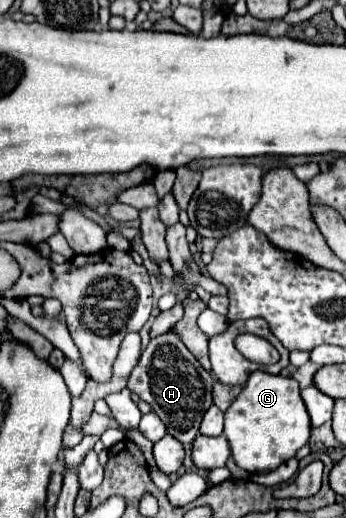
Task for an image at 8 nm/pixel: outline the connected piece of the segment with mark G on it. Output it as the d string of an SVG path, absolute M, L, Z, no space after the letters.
M253 372L241 390L241 394L231 402L225 412L225 430L223 430L231 458L235 464L249 474L271 472L283 462L293 458L301 446L307 444L311 434L311 422L307 408L299 394L299 384L293 378L275 376L267 372Z

